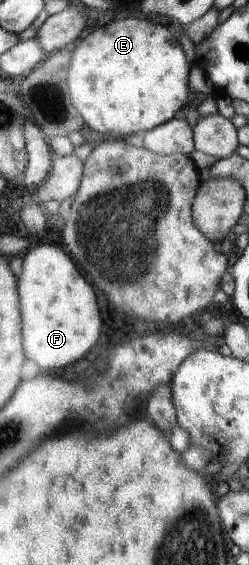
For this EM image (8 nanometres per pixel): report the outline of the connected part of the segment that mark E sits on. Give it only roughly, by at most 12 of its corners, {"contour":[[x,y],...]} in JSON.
{"contour":[[109,19],[67,75],[88,127],[123,139],[188,105],[172,28]]}

